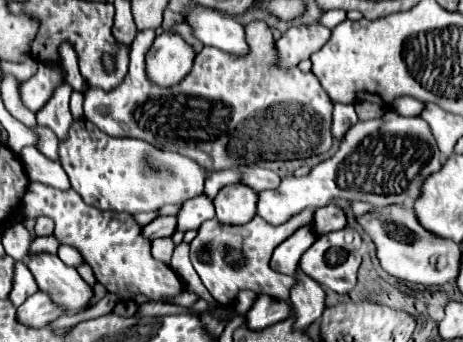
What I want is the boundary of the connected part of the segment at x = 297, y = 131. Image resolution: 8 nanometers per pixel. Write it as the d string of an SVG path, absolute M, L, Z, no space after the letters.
M254 21L246 25L246 41L250 43L250 55L238 59L236 55L226 55L216 47L204 47L196 55L194 67L188 77L178 83L178 87L154 87L146 79L145 56L156 33L154 29L140 31L130 45L130 62L126 79L112 91L102 91L98 87L88 87L84 93L84 113L98 129L114 137L138 137L154 143L156 147L166 147L178 151L196 163L202 163L208 171L222 171L234 167L234 163L258 163L272 159L306 159L312 155L326 153L332 147L332 103L322 91L314 73L302 73L298 67L290 71L280 71L274 67L276 45L272 39L272 29L264 21Z

